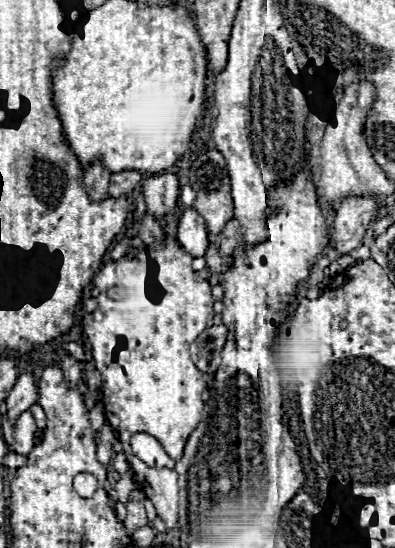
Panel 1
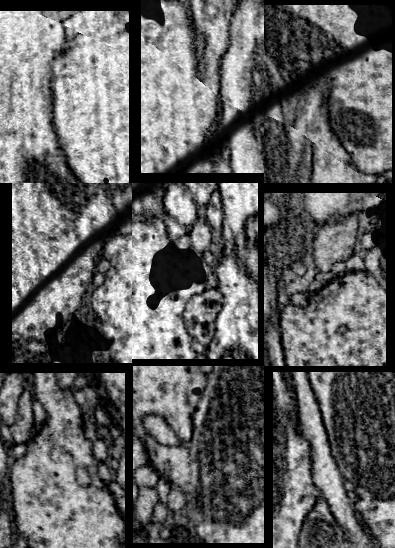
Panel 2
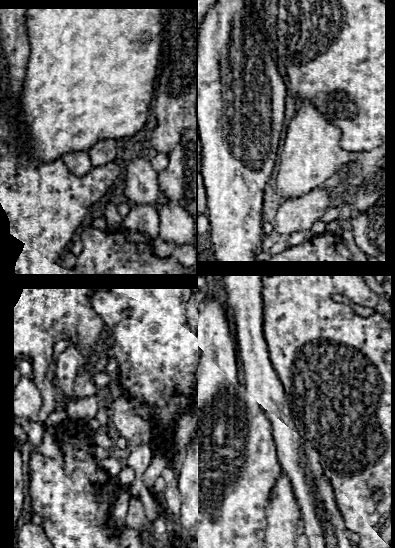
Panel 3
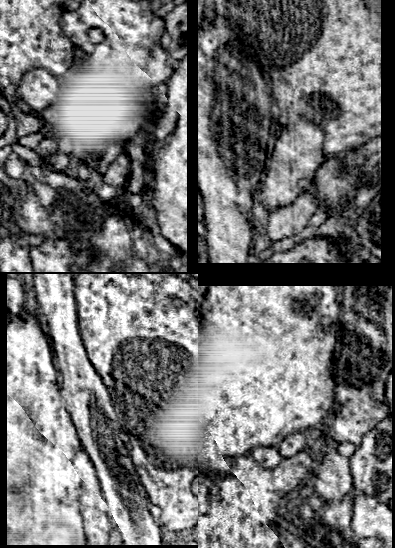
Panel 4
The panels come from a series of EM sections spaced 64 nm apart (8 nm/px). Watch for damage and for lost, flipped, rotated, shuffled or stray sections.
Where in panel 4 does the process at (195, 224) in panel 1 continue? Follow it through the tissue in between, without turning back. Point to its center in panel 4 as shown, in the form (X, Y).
(372, 520)

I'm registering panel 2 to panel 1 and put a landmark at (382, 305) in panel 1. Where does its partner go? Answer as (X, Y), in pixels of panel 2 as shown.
(375, 312)

